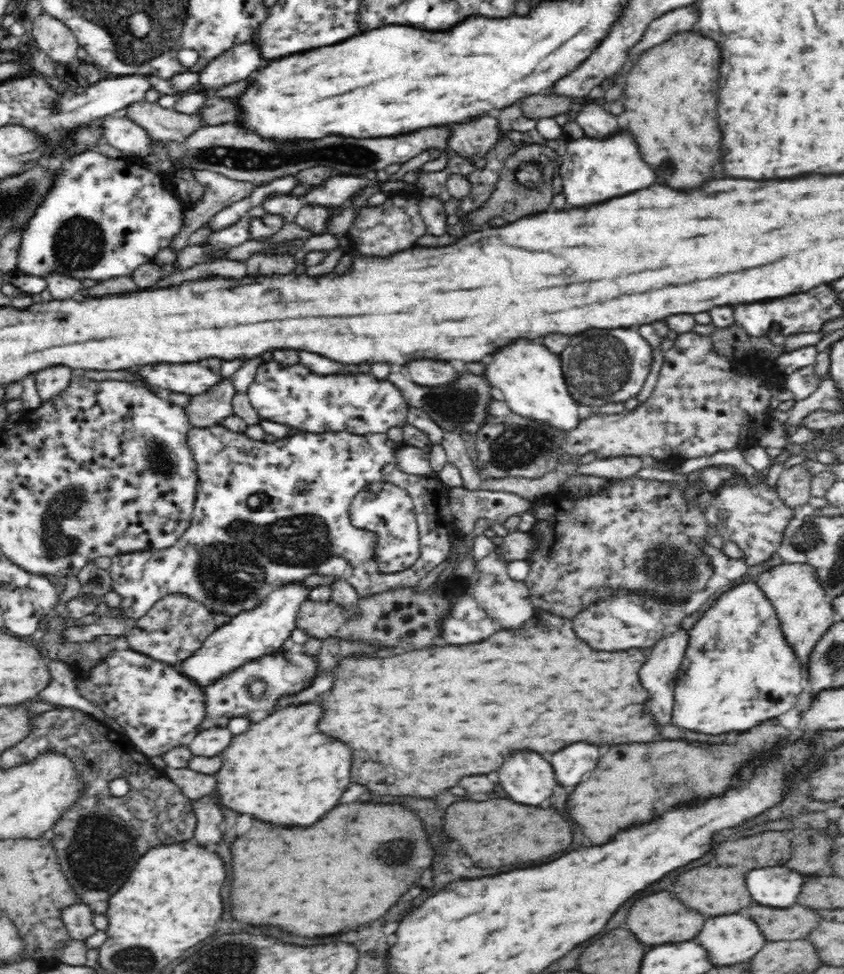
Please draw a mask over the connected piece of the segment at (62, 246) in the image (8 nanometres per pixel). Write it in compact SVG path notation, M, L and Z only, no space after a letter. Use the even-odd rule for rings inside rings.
M92 149L70 154L63 159L58 178L44 203L21 231L15 271L42 279L52 274L79 280L131 277L180 232L186 209L173 190L166 190L161 174L148 170L136 158L108 158Z

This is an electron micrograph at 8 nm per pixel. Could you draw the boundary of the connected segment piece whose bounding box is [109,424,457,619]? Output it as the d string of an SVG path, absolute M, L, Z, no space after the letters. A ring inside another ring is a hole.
M223 424L214 425L209 427L191 427L188 432L188 445L194 453L194 459L198 463L198 482L197 498L196 498L196 518L192 518L190 526L186 529L186 534L178 539L176 546L170 546L167 549L160 550L144 550L136 553L117 554L112 556L111 566L109 573L112 575L112 587L114 591L120 595L121 604L120 608L123 613L129 618L140 618L143 614L154 604L160 600L166 593L184 593L202 601L208 609L215 613L228 614L233 617L240 611L250 610L256 605L257 602L268 596L276 588L281 585L287 585L292 582L299 582L303 578L310 575L324 575L326 577L341 578L352 586L358 596L367 595L374 591L387 589L388 587L401 587L401 586L416 586L419 580L426 578L431 570L434 570L440 562L442 562L451 552L452 543L455 541L454 537L457 535L456 523L454 522L454 513L450 506L450 486L446 486L442 480L438 478L427 478L426 475L418 475L408 473L404 469L400 469L398 465L399 444L396 444L386 433L384 434L366 434L364 436L350 434L348 432L332 432L324 431L323 433L311 433L308 431L300 431L299 434L294 436L287 436L281 439L276 439L272 443L267 443L265 440L254 440L248 437L245 433L237 433L228 430ZM370 482L390 482L391 484L398 485L400 488L406 490L412 497L415 503L415 511L418 521L418 528L420 531L420 552L415 563L410 568L402 569L398 572L384 573L380 571L378 566L378 555L376 555L377 536L374 531L361 529L352 525L350 514L351 500L360 492L364 486Z

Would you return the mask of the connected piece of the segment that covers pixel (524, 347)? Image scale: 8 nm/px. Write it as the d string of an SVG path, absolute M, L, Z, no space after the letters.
M518 342L516 346L508 346L508 350L500 350L500 354L494 356L494 362L488 364L486 374L492 386L496 386L504 394L506 402L516 414L543 422L562 432L569 432L580 426L584 408L566 386L560 358L546 346L532 342Z

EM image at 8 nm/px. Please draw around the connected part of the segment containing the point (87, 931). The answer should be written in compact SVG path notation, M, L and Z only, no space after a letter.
M74 902L65 906L59 917L64 923L65 929L70 937L78 940L86 940L96 932L92 921L93 912L83 902Z

